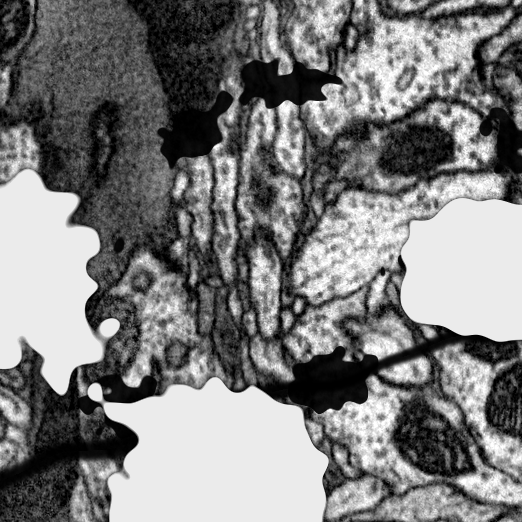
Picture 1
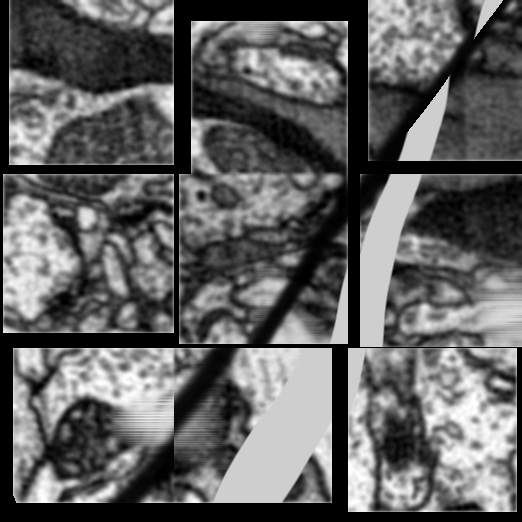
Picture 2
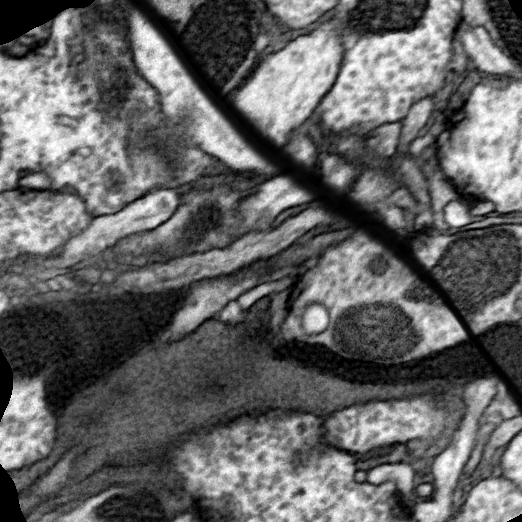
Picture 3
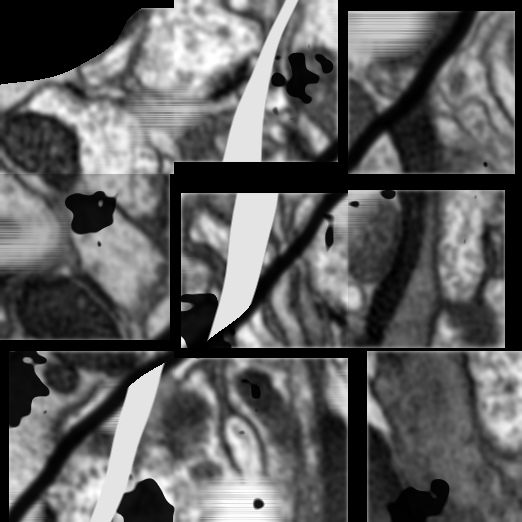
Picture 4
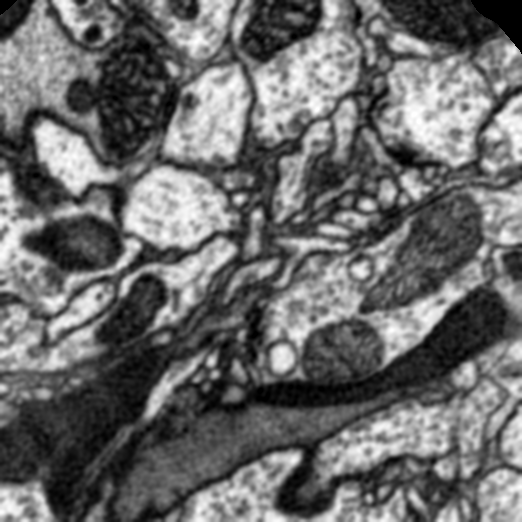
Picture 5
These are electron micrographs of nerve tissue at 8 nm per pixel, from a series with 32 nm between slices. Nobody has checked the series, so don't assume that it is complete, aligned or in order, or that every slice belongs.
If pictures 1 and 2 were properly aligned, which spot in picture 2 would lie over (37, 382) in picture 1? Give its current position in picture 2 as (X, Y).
(211, 75)

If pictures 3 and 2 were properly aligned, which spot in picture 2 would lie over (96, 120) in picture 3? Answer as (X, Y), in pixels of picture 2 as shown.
(426, 418)

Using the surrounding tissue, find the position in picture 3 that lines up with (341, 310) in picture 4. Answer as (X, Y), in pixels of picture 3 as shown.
(302, 287)

